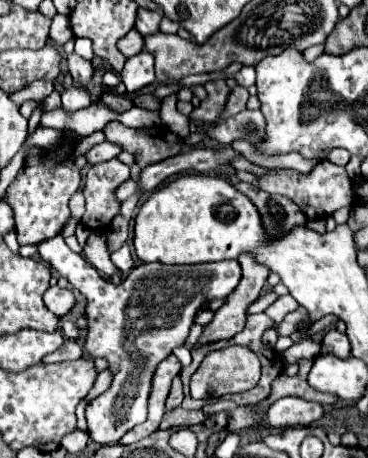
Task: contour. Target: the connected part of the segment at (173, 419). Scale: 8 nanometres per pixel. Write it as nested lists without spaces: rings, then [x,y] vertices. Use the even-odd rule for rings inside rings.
[[[182,407],[166,411],[164,419],[160,423],[160,429],[172,429],[172,427],[190,427],[194,423],[200,423],[204,419],[208,419],[210,415],[206,415],[204,411],[186,411]]]

